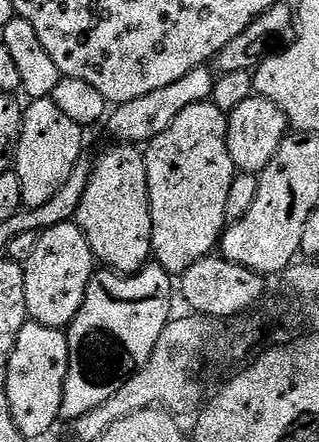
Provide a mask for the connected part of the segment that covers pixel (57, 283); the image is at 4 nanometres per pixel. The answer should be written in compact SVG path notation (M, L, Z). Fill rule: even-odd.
M73 221L46 229L38 236L35 251L29 253L23 268L29 317L40 325L64 330L75 319L79 307L83 307L89 280L95 272L95 258L83 231Z

